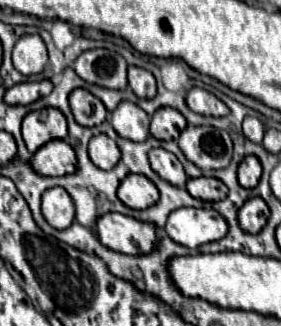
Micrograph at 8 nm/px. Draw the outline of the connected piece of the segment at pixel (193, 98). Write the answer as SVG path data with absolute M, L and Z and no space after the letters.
M192 88L186 96L186 104L190 110L194 110L196 114L202 114L202 116L226 116L230 110L228 106L218 100L214 94L202 90L202 88Z

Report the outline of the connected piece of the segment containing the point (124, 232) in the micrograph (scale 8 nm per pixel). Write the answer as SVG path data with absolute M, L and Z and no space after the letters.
M106 212L98 216L94 232L100 244L104 244L106 248L132 256L152 252L156 246L156 230L152 224L118 212Z

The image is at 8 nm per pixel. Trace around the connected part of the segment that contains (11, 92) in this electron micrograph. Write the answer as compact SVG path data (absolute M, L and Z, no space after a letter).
M42 80L42 82L22 82L22 84L16 84L12 88L6 90L4 94L4 102L6 104L30 104L30 102L36 102L39 98L48 96L52 90L52 82L48 80Z

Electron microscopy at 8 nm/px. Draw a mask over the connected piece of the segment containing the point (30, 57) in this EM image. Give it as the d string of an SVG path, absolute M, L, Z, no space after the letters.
M38 34L22 36L12 50L12 62L14 62L14 68L24 76L42 72L48 62L44 40Z

